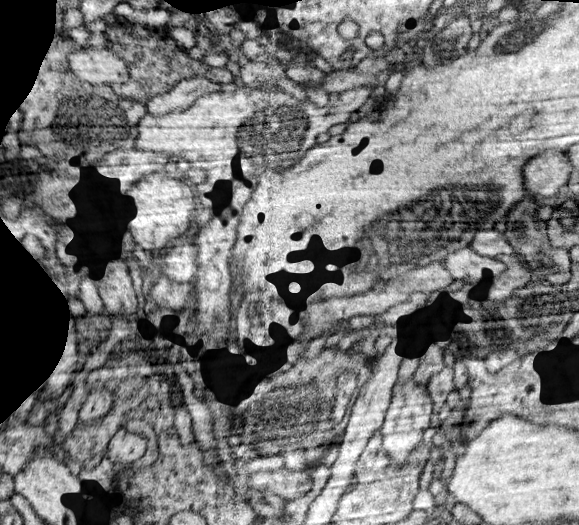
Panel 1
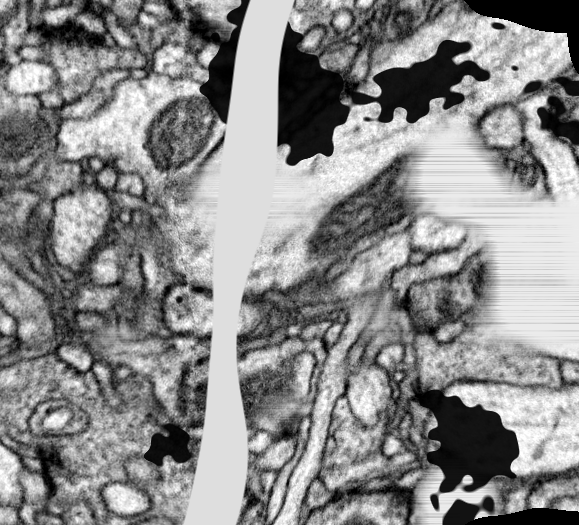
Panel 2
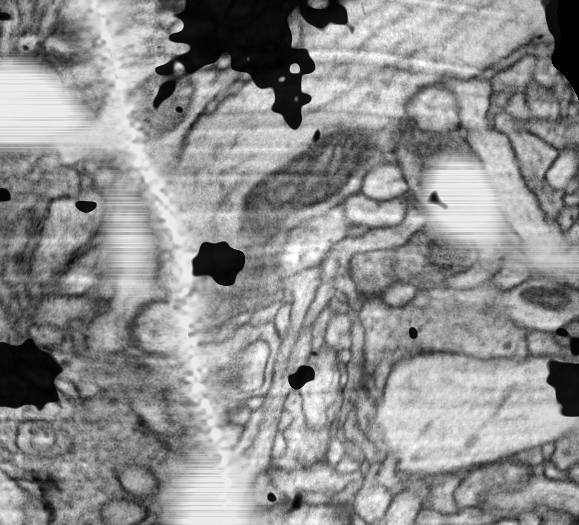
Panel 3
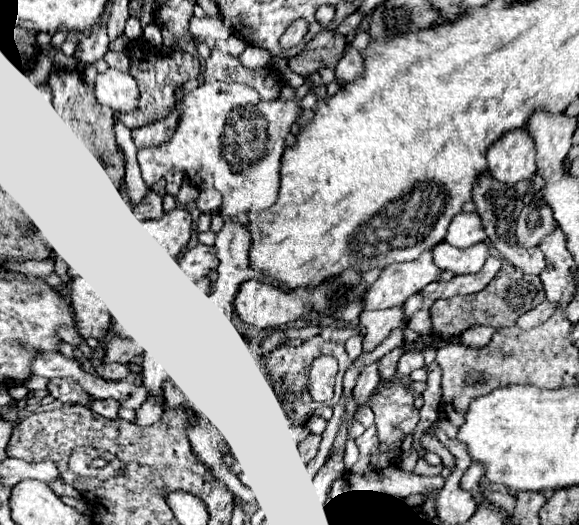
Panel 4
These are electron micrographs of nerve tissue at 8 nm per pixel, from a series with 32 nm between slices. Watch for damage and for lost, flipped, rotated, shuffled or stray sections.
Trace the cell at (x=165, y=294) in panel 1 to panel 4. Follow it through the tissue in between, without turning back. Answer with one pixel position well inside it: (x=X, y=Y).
(x=118, y=350)

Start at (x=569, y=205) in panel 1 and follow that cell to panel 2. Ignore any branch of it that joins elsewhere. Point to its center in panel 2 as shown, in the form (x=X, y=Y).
(x=527, y=185)

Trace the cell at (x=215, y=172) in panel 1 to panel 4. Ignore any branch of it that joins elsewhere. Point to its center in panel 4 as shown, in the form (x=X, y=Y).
(x=210, y=200)

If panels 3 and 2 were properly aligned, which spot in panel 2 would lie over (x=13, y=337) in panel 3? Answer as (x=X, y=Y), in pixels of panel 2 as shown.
(x=59, y=322)

